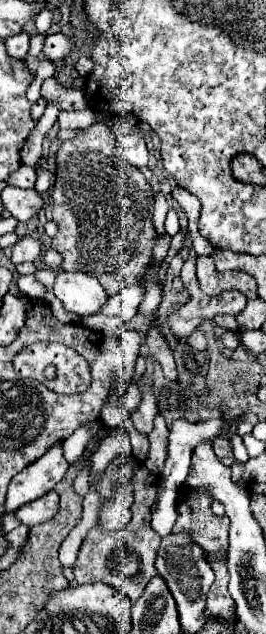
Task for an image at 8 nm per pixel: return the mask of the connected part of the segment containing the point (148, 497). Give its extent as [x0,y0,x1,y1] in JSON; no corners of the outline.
[73,462,161,602]

